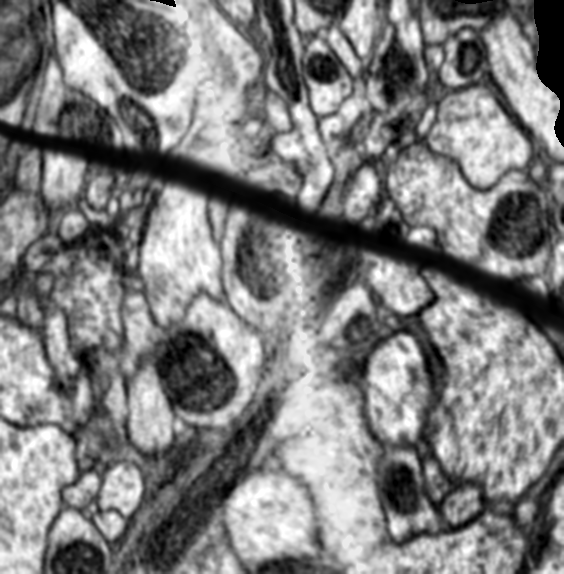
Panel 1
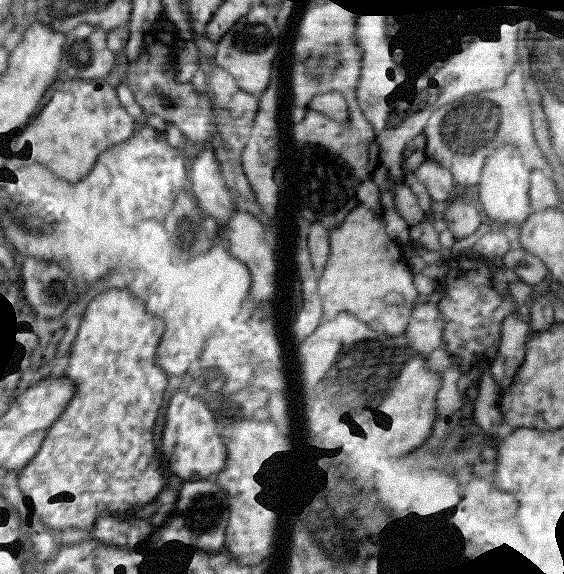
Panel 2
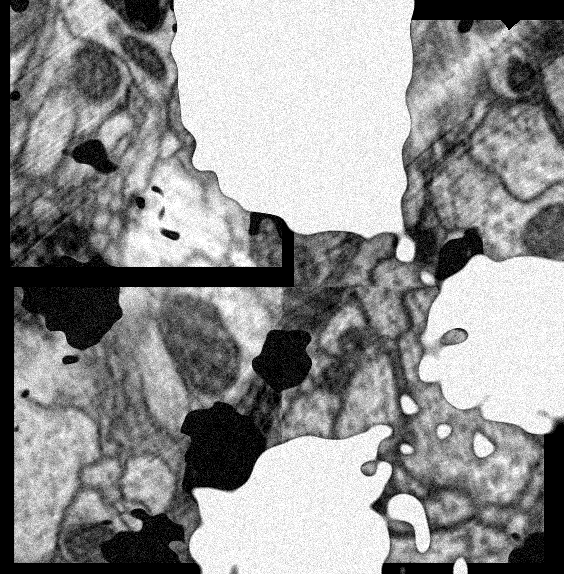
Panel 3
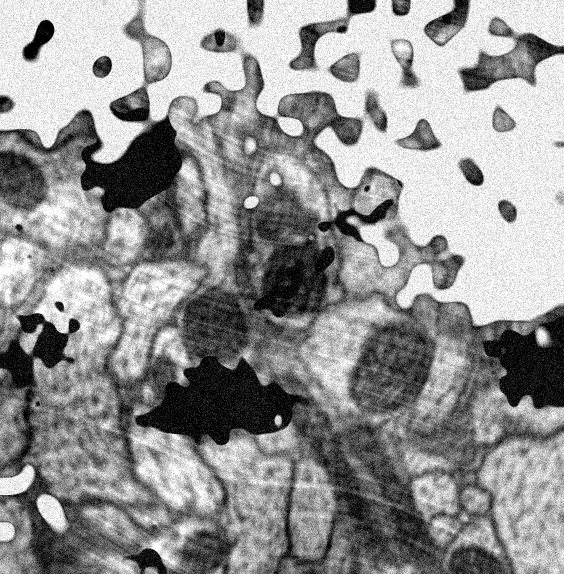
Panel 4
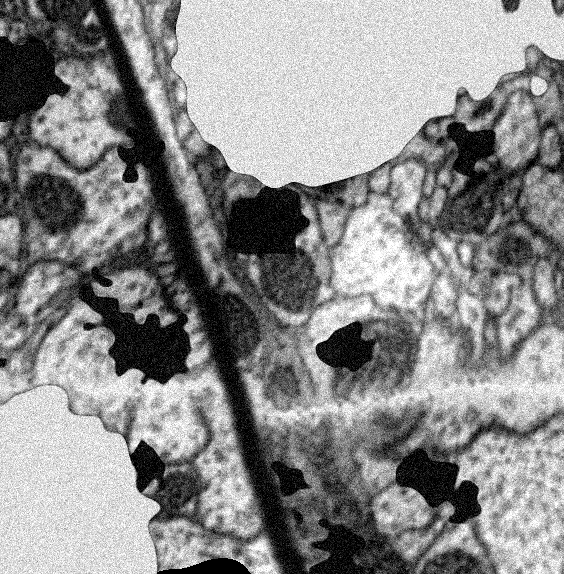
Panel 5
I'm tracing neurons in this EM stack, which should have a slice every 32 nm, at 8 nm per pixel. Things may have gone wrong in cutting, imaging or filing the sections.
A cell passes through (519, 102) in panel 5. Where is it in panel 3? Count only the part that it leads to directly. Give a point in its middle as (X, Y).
(52, 129)

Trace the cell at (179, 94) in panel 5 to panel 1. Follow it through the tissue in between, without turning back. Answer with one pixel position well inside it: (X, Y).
(332, 126)

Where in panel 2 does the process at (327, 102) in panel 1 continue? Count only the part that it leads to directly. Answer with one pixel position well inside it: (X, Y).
(245, 52)

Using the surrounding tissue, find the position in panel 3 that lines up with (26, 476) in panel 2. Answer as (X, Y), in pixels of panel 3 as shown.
(533, 445)

